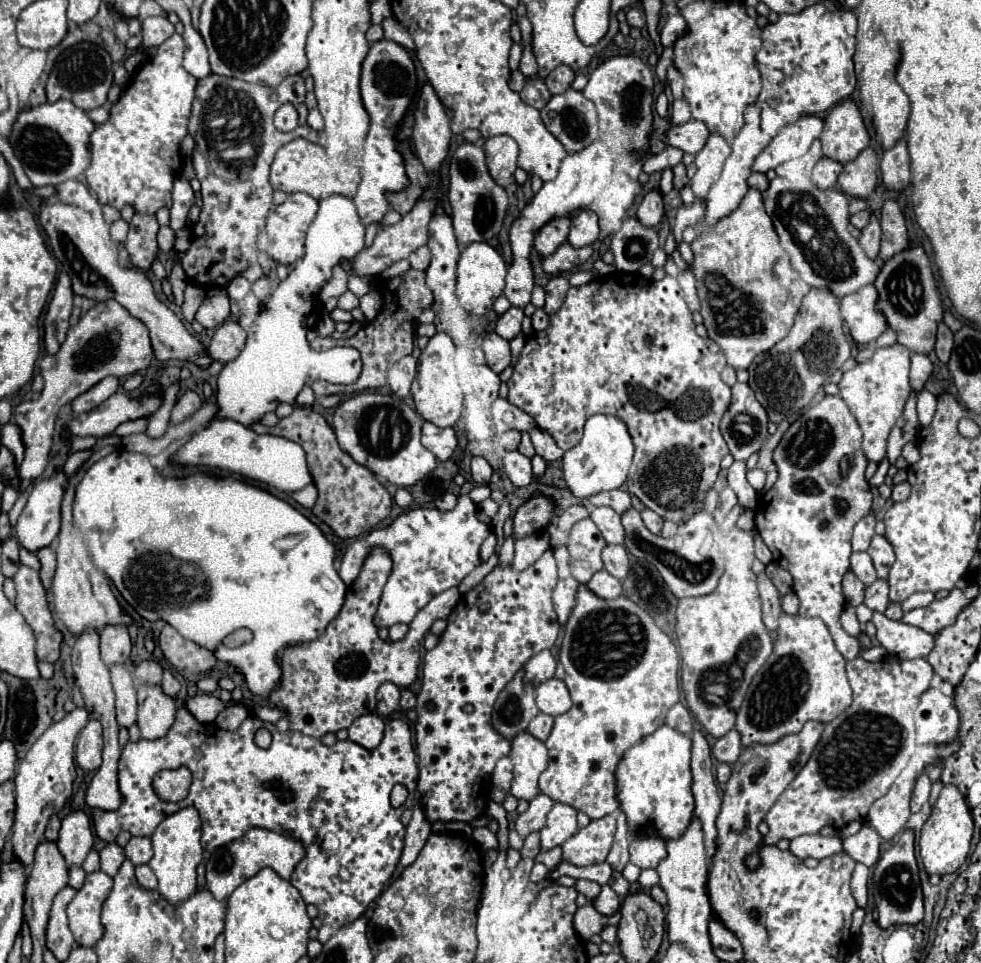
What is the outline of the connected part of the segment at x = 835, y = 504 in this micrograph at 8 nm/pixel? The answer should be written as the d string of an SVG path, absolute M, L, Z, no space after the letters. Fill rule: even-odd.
M826 396L816 406L810 406L796 422L790 424L780 444L774 450L774 464L778 466L776 484L760 496L756 510L756 530L762 536L764 544L772 550L774 562L788 570L794 578L794 594L800 600L800 616L822 618L828 626L838 652L846 660L854 660L860 654L858 638L844 632L840 624L840 614L844 610L842 578L850 570L850 538L858 520L870 514L872 510L872 492L864 476L868 460L860 448L862 430L858 420L850 414L846 402L840 396ZM820 522L828 522L828 528L820 528Z

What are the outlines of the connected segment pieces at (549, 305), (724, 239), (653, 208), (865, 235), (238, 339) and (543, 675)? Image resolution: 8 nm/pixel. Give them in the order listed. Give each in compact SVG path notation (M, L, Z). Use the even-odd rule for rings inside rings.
M554 276L554 278L548 280L544 290L546 290L546 306L544 306L544 310L546 310L546 314L552 314L562 306L564 296L570 290L570 282L564 276Z
M750 188L738 208L720 218L714 226L704 228L700 236L690 244L694 252L692 272L696 276L696 288L700 296L700 314L704 321L694 322L694 330L700 338L712 338L726 354L728 366L740 370L748 368L756 354L770 350L776 342L780 342L790 328L794 326L794 318L798 314L802 298L810 292L810 286L792 270L788 254L782 250L772 218L764 210L762 192Z
M654 188L654 190L646 192L646 196L642 198L636 218L640 222L644 222L644 226L656 226L656 224L660 224L662 216L664 216L664 198L662 198L660 190Z
M872 212L868 226L860 232L860 238L858 238L860 244L862 244L862 248L864 248L864 252L866 252L870 258L878 258L878 250L880 250L880 236L882 236L880 220L878 220L876 214Z
M228 320L222 326L218 326L208 350L210 350L210 356L214 360L226 364L240 354L240 350L244 348L244 342L246 342L244 328L238 322Z
M542 650L538 654L534 654L528 662L526 662L526 676L524 680L538 686L544 680L550 680L554 676L556 670L556 660L552 656L550 650Z

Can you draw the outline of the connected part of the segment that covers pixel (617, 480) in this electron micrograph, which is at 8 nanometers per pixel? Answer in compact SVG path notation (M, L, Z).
M594 414L586 420L582 440L574 448L570 448L562 458L564 480L576 498L588 498L604 490L616 490L626 480L632 456L634 444L628 426L618 416Z

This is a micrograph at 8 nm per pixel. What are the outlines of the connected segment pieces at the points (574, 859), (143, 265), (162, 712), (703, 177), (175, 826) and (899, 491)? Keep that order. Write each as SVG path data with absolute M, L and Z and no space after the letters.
M614 816L592 820L586 828L580 828L572 838L562 844L562 858L576 866L590 866L604 862L616 832Z
M134 214L126 238L126 250L130 254L130 262L134 264L134 268L146 272L152 266L152 260L158 250L156 232L158 232L158 222L154 216Z
M158 684L138 686L138 726L142 738L156 740L174 724L176 702Z
M712 132L706 146L696 154L696 176L690 180L690 188L698 198L704 198L710 186L720 178L726 158L730 156L730 146L726 138L718 132Z
M188 806L168 816L158 824L154 834L150 836L154 846L154 856L148 862L152 872L158 878L158 892L170 902L178 904L186 900L196 890L196 868L202 862L202 846L200 846L200 816L196 808Z
M902 482L902 484L896 484L894 486L890 500L892 502L904 502L908 496L910 496L910 484L908 482Z

